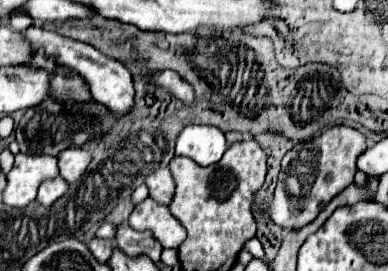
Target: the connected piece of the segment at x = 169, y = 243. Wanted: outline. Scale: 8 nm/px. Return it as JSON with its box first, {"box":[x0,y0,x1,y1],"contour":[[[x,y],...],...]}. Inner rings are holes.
{"box":[129,197,187,249],"contour":[[[151,197],[135,205],[133,213],[129,215],[129,225],[137,231],[149,229],[163,245],[163,249],[177,249],[187,237],[185,229],[181,227],[181,223],[177,223],[177,219],[173,219],[171,211],[165,205],[153,201]]]}

